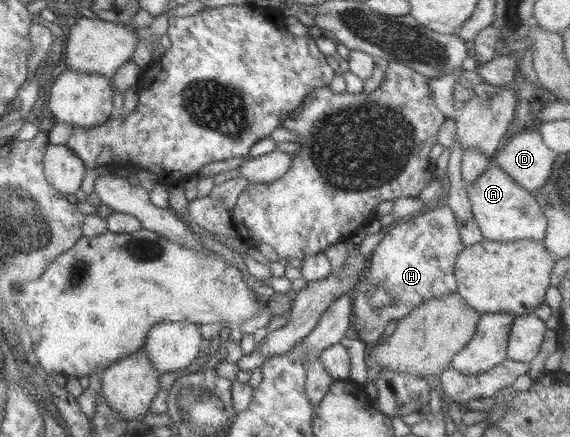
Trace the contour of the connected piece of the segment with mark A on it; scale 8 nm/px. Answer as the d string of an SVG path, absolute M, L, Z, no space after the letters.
M499 166L485 170L477 180L467 187L467 197L471 205L474 223L482 238L489 241L510 242L529 239L537 242L544 240L546 219L531 192L515 184L509 174Z

